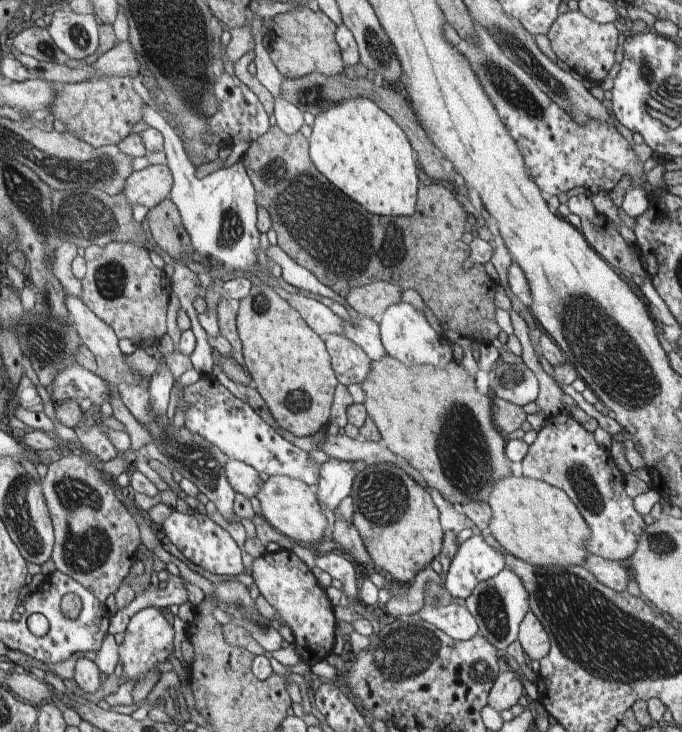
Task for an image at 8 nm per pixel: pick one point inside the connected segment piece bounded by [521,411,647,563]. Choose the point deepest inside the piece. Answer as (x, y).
(564, 454)

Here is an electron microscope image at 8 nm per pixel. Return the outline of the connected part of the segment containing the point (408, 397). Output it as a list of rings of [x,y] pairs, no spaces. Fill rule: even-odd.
[[[387,354],[382,360],[373,361],[370,374],[360,385],[366,392],[366,401],[364,404],[367,414],[370,415],[370,418],[376,423],[381,438],[386,442],[391,452],[398,460],[403,461],[414,468],[414,470],[417,470],[427,486],[438,490],[446,500],[454,505],[462,506],[469,502],[487,502],[493,483],[512,475],[510,460],[505,453],[507,440],[493,423],[493,406],[490,404],[490,397],[484,394],[484,392],[480,392],[480,388],[476,387],[475,377],[468,374],[466,368],[462,365],[462,360],[457,360],[457,362],[450,361],[445,367],[436,367],[434,365],[408,365]]]

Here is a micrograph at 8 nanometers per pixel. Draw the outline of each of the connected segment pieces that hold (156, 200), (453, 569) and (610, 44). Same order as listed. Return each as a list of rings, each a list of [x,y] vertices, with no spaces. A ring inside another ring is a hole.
[[[165,164],[151,165],[134,172],[122,190],[129,203],[134,206],[142,204],[146,208],[154,208],[166,197],[169,198],[173,187],[173,174]]]
[[[474,533],[452,559],[444,582],[446,590],[453,598],[466,600],[479,582],[495,577],[507,566],[503,552],[492,534]]]
[[[567,11],[558,17],[548,34],[550,48],[559,62],[569,70],[575,70],[584,79],[595,86],[607,84],[606,76],[614,66],[616,46],[618,46],[618,30],[616,23],[597,23],[594,19],[582,14],[582,11]]]

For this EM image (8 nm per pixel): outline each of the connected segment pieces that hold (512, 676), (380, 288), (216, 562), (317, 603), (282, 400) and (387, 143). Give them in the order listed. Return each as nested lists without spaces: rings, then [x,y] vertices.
[[[513,665],[496,678],[496,684],[492,685],[488,693],[488,704],[495,711],[510,709],[525,694],[519,675],[520,671]]]
[[[374,281],[366,286],[351,289],[345,298],[352,310],[376,320],[390,305],[402,302],[402,290],[394,284]]]
[[[174,510],[164,524],[157,527],[157,533],[160,537],[167,536],[168,540],[175,544],[176,548],[190,562],[200,566],[200,568],[204,568],[206,572],[221,574],[226,576],[226,578],[231,578],[231,576],[244,572],[240,548],[228,531],[219,527],[207,516],[198,512],[195,512],[195,514],[184,514]]]
[[[280,549],[273,553],[266,553],[253,560],[251,576],[254,578],[260,594],[275,608],[284,621],[289,624],[294,636],[300,660],[310,665],[325,660],[331,654],[334,644],[334,626],[336,618],[332,612],[326,592],[318,586],[318,580],[308,570],[300,558],[292,551]]]
[[[266,283],[251,286],[248,296],[239,300],[237,331],[243,346],[244,367],[254,379],[255,388],[282,429],[297,437],[316,434],[330,418],[334,388],[338,384],[324,340],[305,321],[305,318]]]
[[[368,97],[344,99],[315,116],[309,138],[314,166],[351,199],[372,214],[407,217],[416,208],[416,152],[392,118]]]

